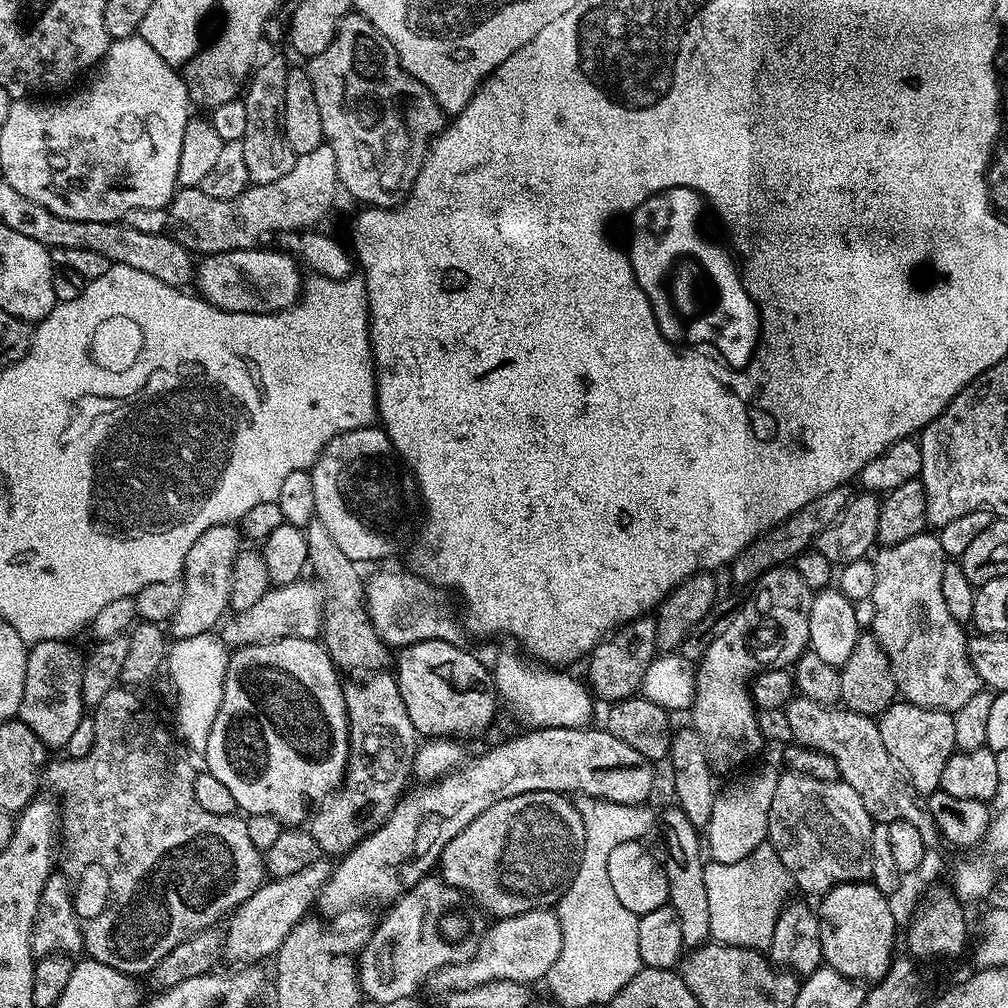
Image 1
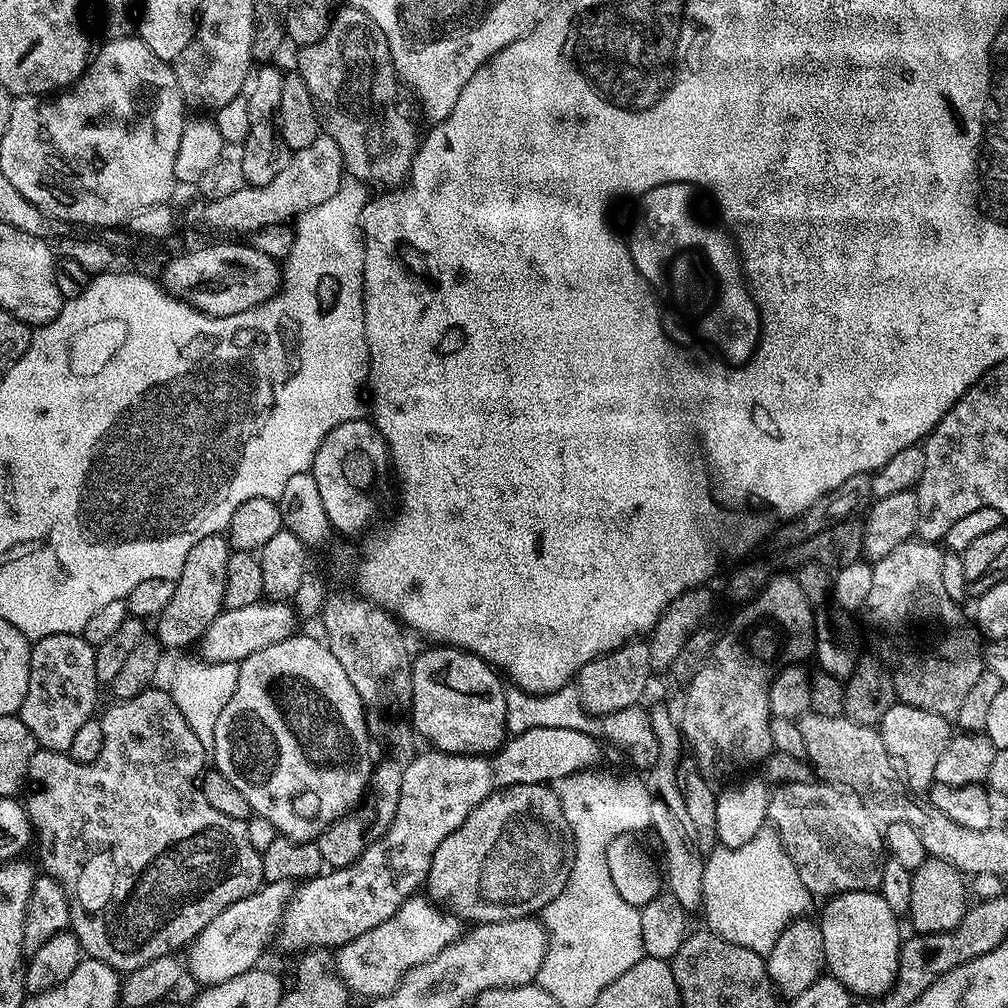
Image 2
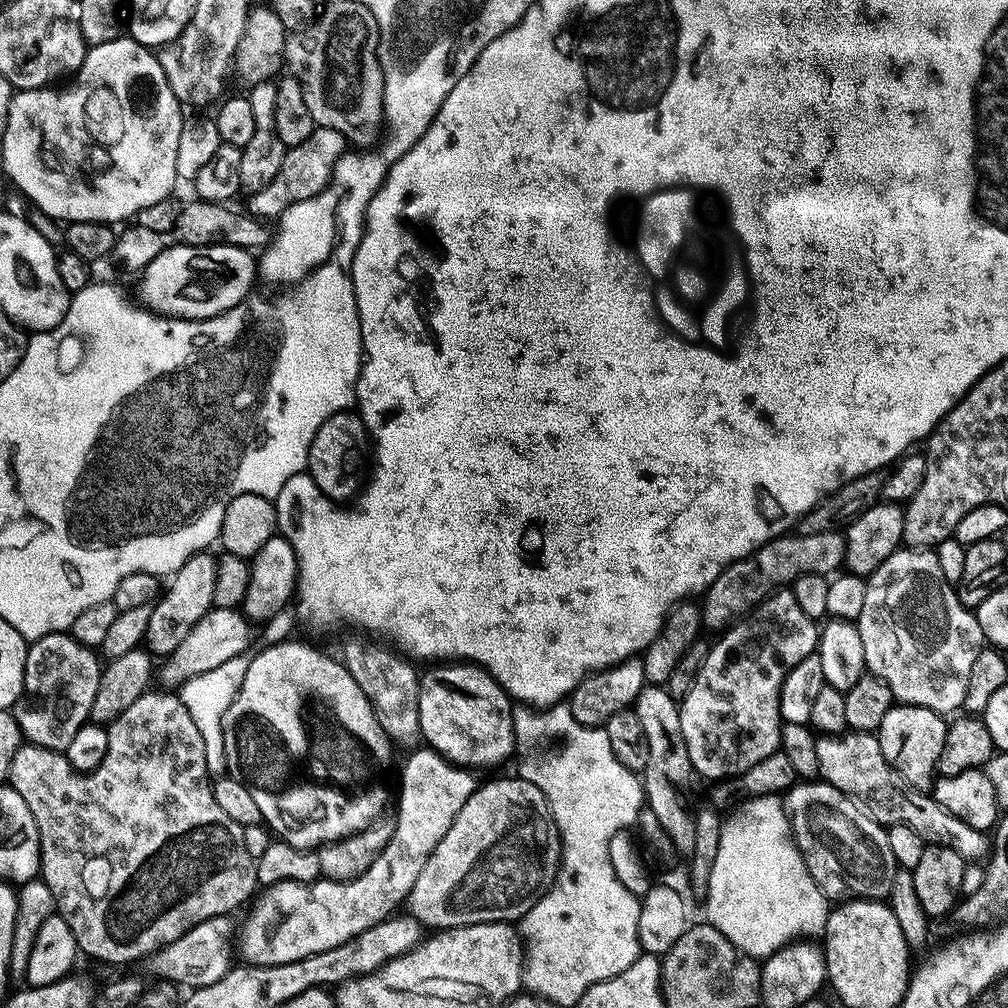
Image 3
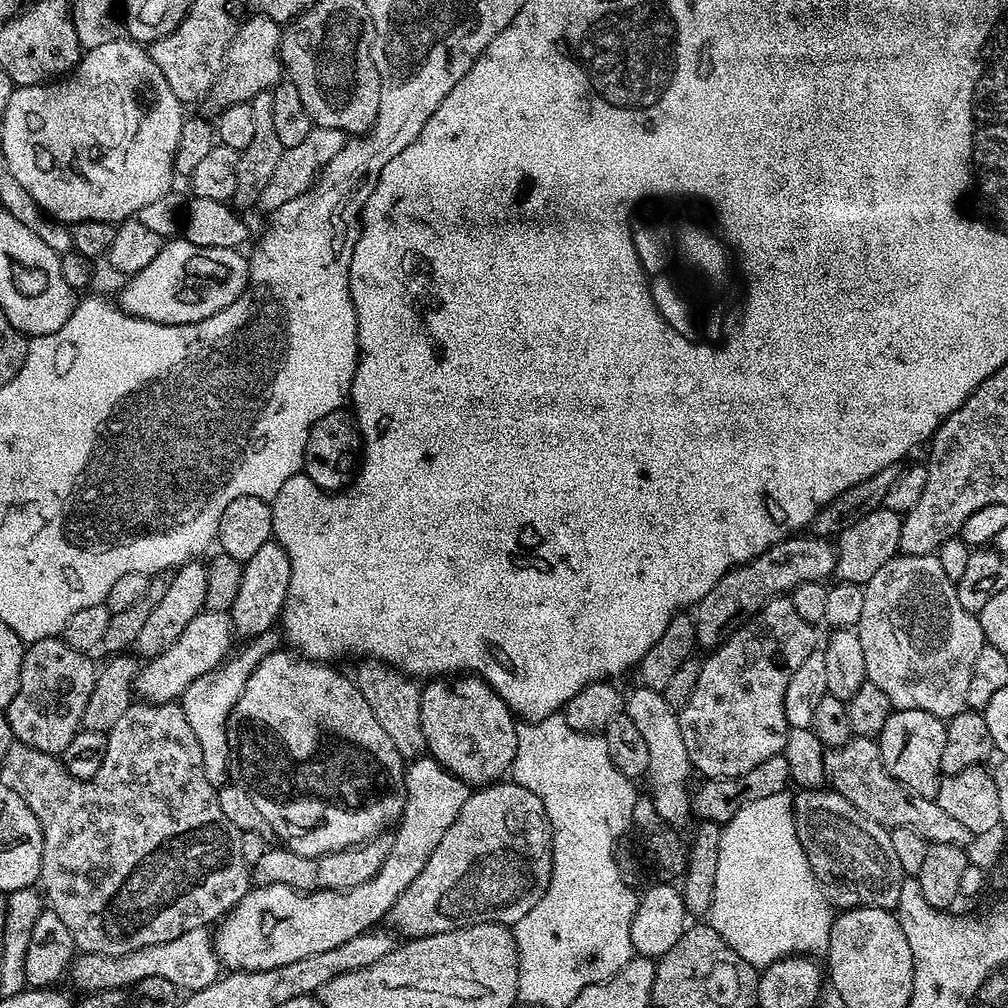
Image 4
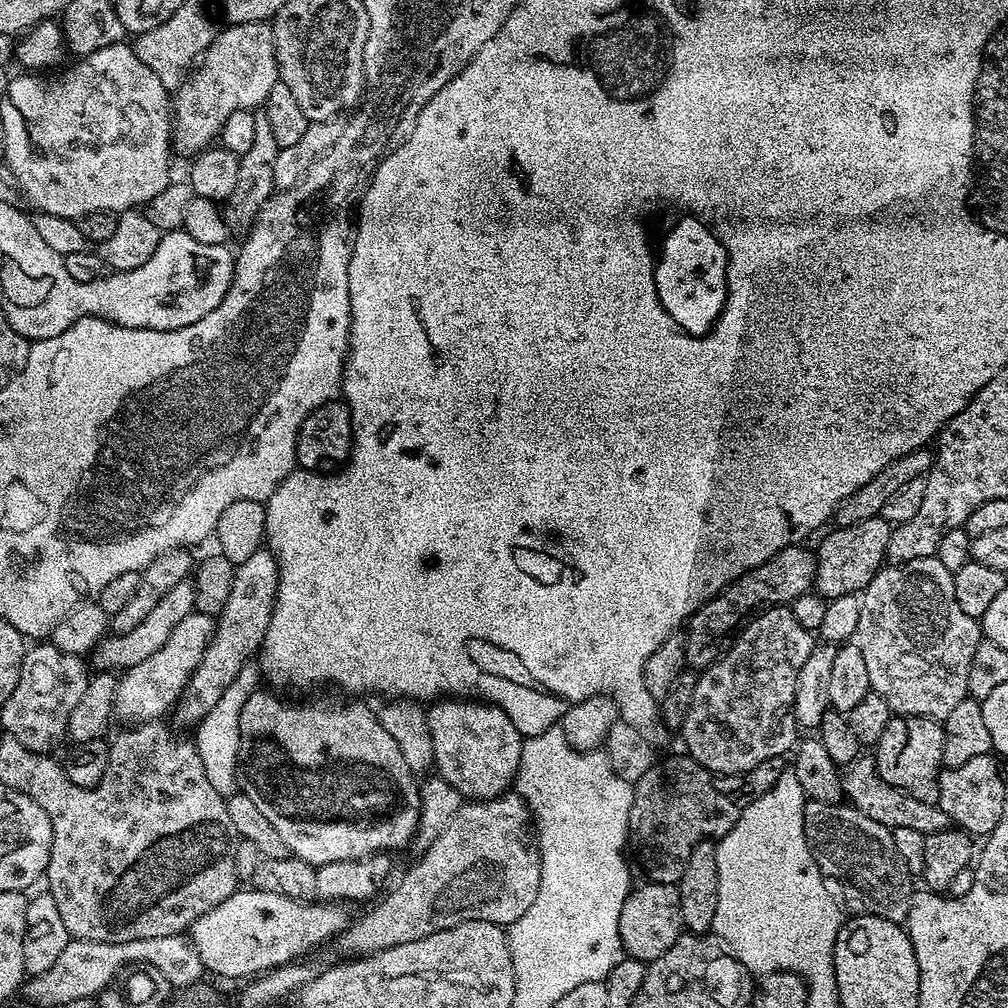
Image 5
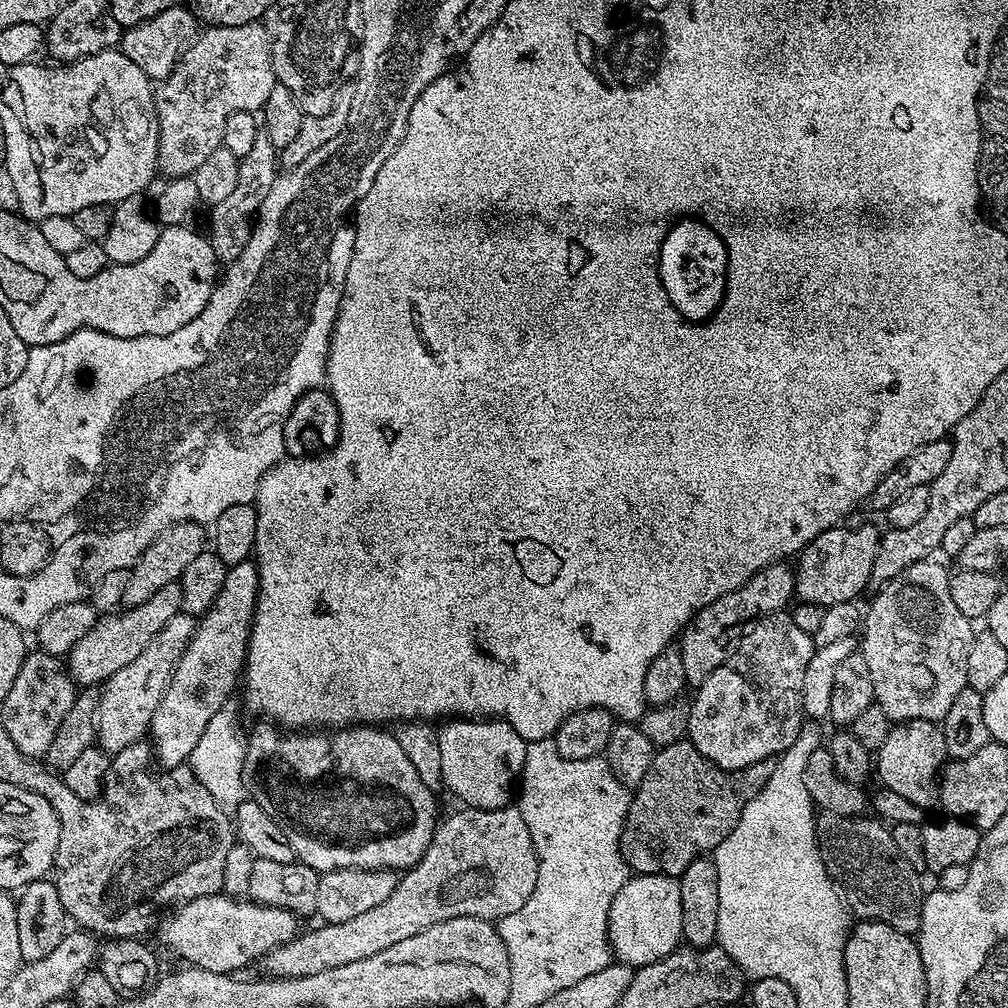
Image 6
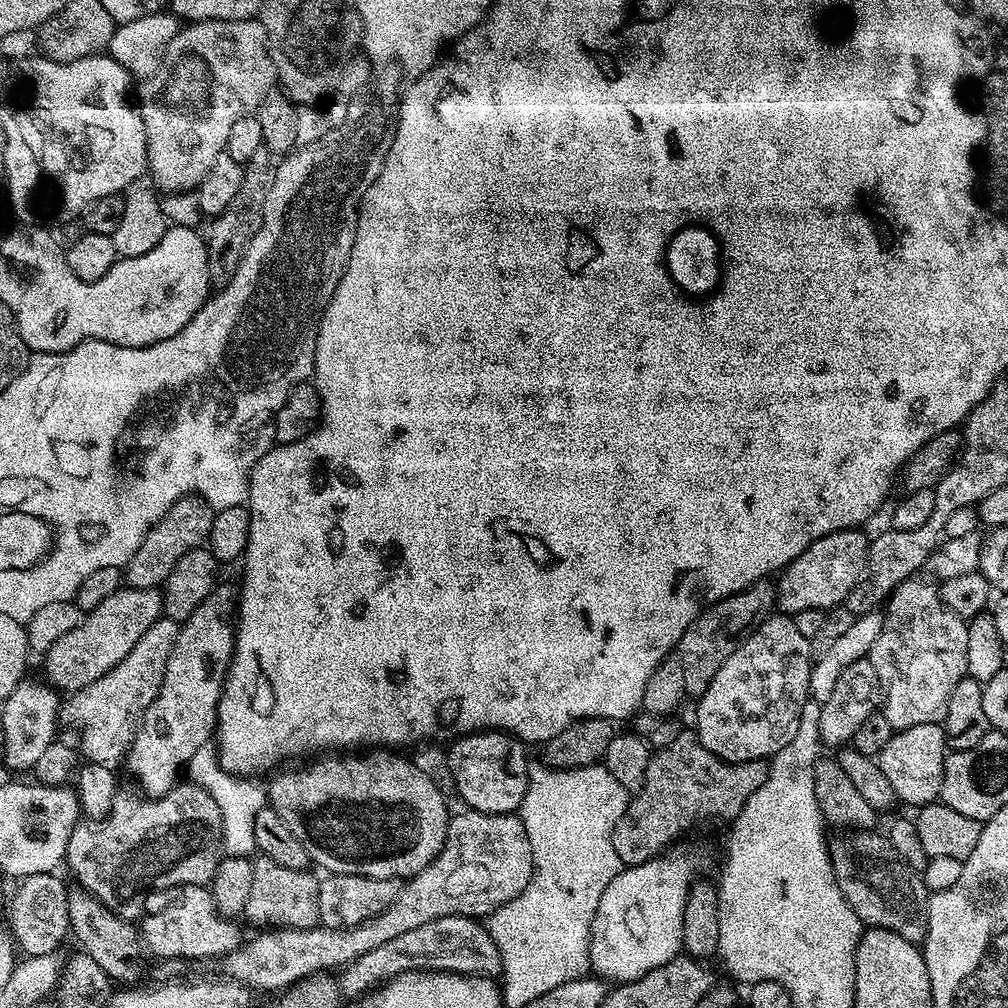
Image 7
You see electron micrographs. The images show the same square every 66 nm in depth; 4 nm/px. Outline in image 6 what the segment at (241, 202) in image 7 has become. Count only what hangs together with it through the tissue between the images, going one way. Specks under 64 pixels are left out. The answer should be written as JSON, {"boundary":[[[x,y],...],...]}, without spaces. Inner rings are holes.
{"boundary":[[[266,135],[254,142],[254,147],[240,160],[238,166],[238,183],[234,191],[222,202],[211,205],[212,232],[210,239],[217,261],[221,265],[233,264],[246,250],[246,242],[250,242],[250,234],[257,219],[262,202],[266,202],[266,194],[270,194],[270,186],[274,186],[278,175],[278,150]]]}

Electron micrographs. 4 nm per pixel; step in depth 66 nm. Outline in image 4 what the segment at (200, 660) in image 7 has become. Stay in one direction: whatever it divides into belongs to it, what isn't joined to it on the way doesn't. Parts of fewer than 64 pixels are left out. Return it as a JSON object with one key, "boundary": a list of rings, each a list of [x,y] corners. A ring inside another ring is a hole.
{"boundary":[[[272,538],[242,564],[242,586],[238,588],[238,598],[234,598],[234,606],[230,613],[237,637],[251,638],[260,635],[281,619],[291,577],[290,558],[286,558],[286,550],[282,550],[282,546]]]}

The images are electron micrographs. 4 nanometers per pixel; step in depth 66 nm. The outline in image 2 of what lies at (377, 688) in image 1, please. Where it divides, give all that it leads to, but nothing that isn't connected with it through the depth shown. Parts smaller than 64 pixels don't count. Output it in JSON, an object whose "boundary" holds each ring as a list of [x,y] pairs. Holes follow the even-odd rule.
{"boundary":[[[407,723],[404,724],[389,726],[388,753],[385,754],[384,761],[377,766],[376,773],[373,776],[371,773],[370,787],[358,810],[341,816],[321,836],[316,837],[314,842],[318,850],[322,850],[322,858],[329,869],[348,868],[360,858],[371,841],[382,839],[394,822],[394,814],[398,814],[398,802],[402,794],[402,774],[406,774],[406,766],[410,766],[410,762],[418,754],[417,737],[413,729]]]}

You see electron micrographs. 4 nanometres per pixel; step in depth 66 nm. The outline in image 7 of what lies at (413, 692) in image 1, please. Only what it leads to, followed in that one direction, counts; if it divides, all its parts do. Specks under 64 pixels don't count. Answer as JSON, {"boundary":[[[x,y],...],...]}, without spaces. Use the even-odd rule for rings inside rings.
{"boundary":[[[503,730],[471,732],[469,736],[453,739],[451,744],[446,755],[456,783],[455,795],[460,795],[473,812],[495,816],[519,813],[522,798],[526,798],[530,767],[530,761],[524,757],[525,745]]]}

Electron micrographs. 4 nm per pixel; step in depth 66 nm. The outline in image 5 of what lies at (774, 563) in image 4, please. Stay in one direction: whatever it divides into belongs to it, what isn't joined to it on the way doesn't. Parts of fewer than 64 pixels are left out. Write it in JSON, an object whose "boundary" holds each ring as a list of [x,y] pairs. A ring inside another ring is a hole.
{"boundary":[[[791,544],[762,566],[730,582],[710,602],[703,604],[687,622],[684,637],[684,662],[689,669],[703,670],[728,651],[728,645],[740,635],[754,617],[771,608],[790,606],[794,598],[809,591],[816,581],[816,554],[811,547]]]}

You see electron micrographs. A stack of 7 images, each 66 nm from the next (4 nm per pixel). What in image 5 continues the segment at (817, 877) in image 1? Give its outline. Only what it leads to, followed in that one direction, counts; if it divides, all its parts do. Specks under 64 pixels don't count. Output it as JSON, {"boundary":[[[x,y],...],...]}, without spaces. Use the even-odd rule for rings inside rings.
{"boundary":[[[808,800],[804,805],[804,833],[818,870],[834,885],[839,903],[847,911],[849,908],[852,916],[877,916],[899,925],[907,921],[914,877],[906,870],[902,854],[894,850],[890,829],[847,803]]]}

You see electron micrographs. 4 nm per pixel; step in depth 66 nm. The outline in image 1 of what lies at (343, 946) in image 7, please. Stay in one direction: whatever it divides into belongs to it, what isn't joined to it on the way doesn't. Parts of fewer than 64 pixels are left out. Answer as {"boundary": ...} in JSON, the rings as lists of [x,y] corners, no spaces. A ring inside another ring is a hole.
{"boundary":[[[527,792],[494,801],[444,847],[439,875],[465,897],[473,896],[492,918],[555,905],[576,876],[586,842],[579,807],[568,800],[559,792]]]}

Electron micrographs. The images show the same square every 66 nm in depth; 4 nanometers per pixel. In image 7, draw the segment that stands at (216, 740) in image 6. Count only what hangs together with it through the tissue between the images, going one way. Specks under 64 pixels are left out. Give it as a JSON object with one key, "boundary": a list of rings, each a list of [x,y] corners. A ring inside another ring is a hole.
{"boundary":[[[206,745],[194,752],[186,769],[189,783],[200,786],[206,794],[217,803],[218,812],[222,814],[223,853],[229,856],[247,856],[255,853],[254,818],[267,807],[267,789],[256,785],[248,778],[237,778],[220,765],[215,747]]]}

